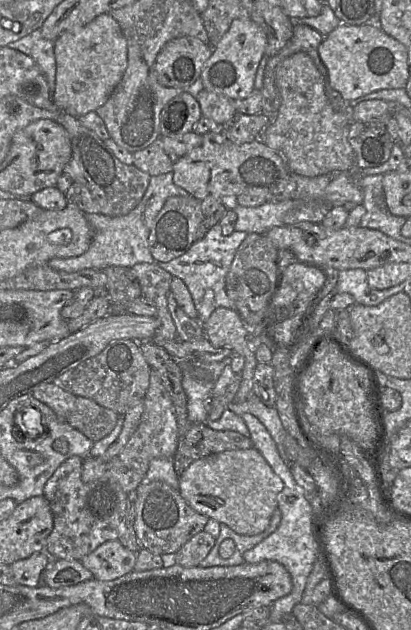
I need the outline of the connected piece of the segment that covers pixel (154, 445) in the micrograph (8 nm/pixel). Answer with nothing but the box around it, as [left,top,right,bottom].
[117,369,178,476]

